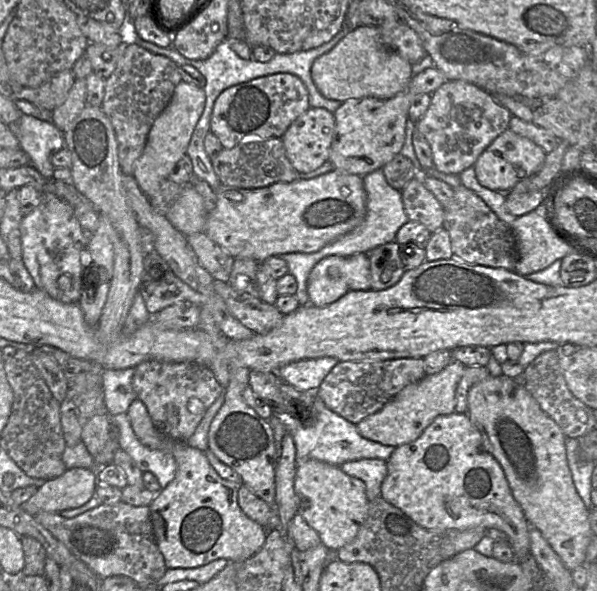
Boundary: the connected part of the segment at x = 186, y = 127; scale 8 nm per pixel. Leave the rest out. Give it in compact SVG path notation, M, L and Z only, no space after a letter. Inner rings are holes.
M181 81L175 87L166 108L152 124L143 153L135 163L133 174L141 191L148 198L157 193L161 182L169 177L177 162L186 154L193 130L203 112L205 98L203 88Z

